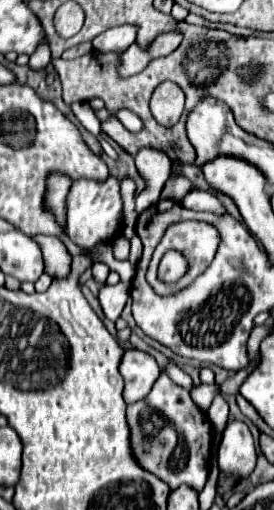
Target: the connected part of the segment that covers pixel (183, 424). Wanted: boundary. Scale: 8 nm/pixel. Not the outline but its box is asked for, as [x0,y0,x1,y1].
[128,374,212,490]

